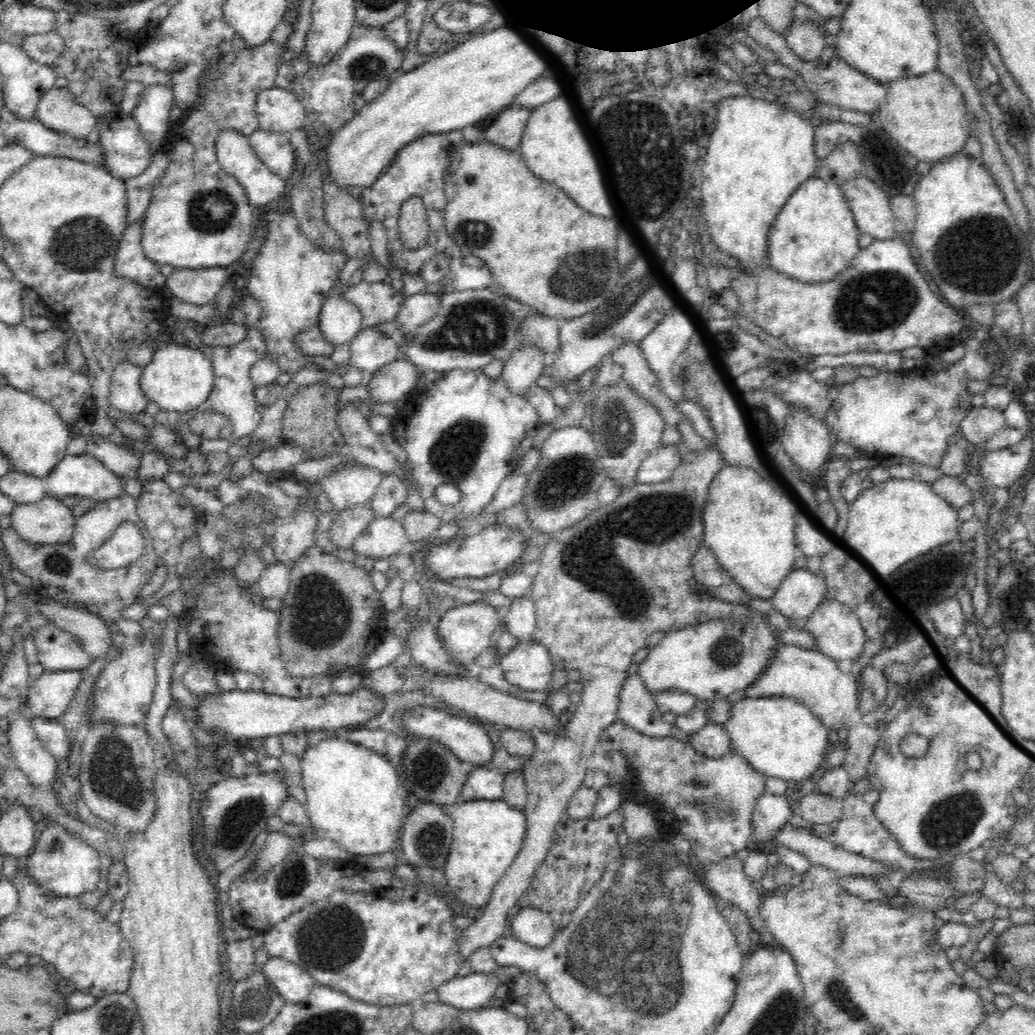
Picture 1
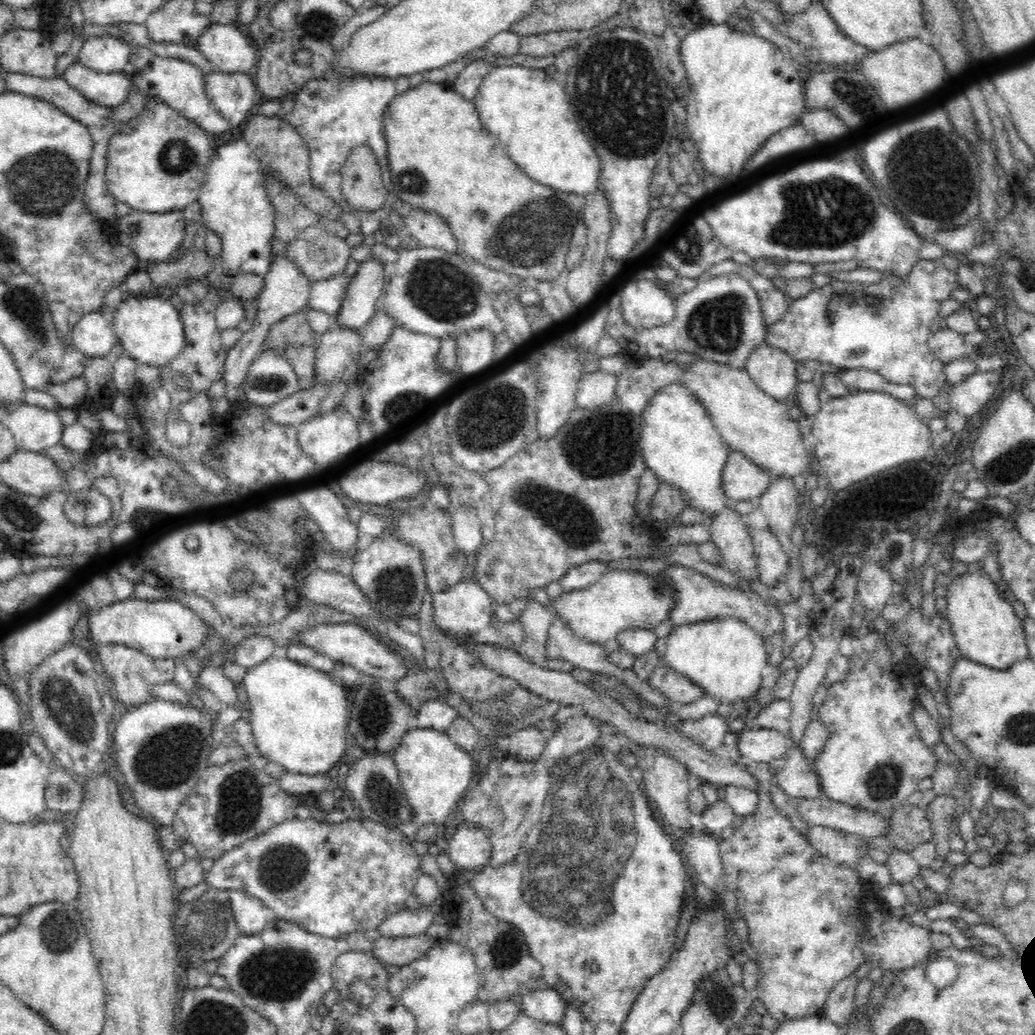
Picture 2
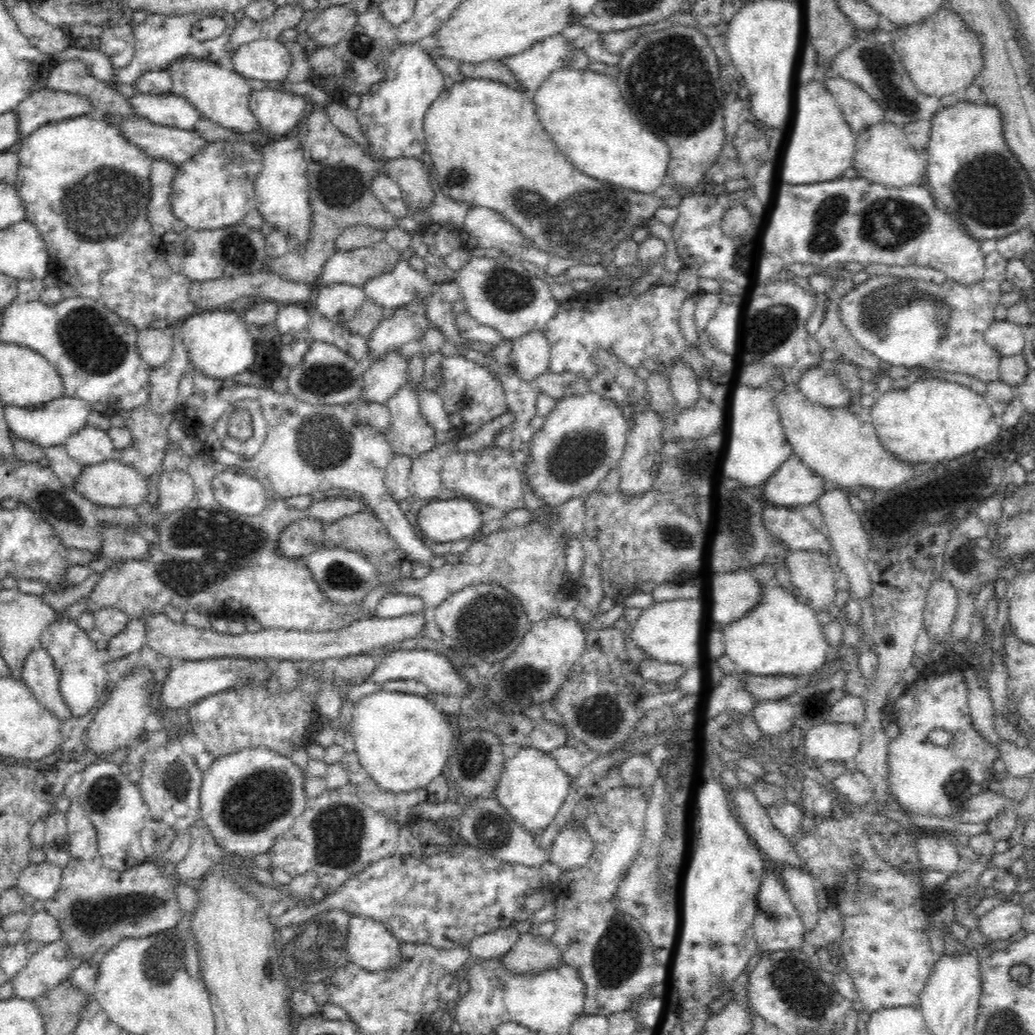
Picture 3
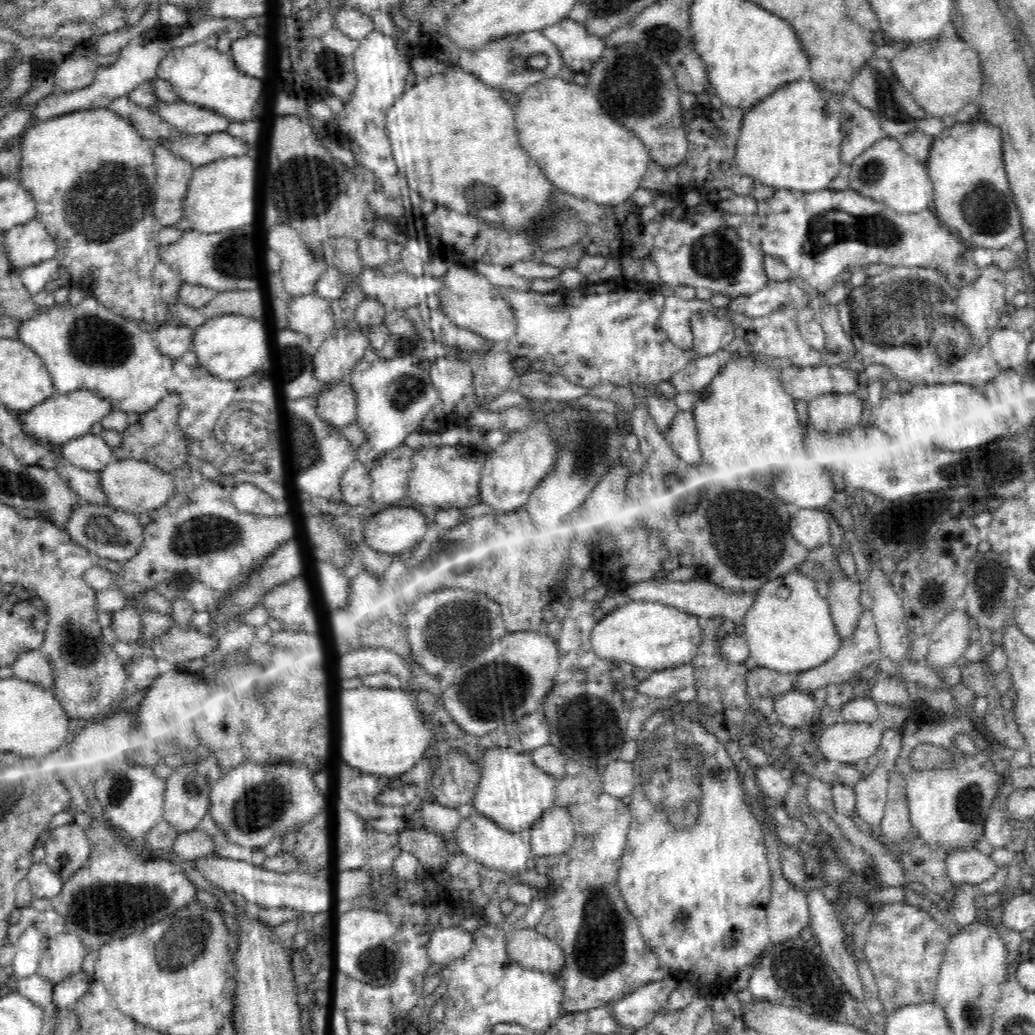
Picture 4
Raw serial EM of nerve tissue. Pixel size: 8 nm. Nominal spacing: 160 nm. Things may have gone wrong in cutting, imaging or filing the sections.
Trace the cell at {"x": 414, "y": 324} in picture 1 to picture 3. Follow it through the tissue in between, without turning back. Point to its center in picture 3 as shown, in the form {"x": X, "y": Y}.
{"x": 409, "y": 323}

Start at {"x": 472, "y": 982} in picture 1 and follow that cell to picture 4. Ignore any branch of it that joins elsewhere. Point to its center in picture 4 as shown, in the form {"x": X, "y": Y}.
{"x": 448, "y": 944}

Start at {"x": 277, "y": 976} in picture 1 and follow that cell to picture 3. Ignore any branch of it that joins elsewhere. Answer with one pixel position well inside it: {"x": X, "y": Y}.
{"x": 373, "y": 947}

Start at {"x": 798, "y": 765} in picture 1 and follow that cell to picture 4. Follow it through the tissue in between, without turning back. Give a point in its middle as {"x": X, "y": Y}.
{"x": 794, "y": 635}

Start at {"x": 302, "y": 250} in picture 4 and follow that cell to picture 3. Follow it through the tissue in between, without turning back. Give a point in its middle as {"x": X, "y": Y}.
{"x": 347, "y": 268}

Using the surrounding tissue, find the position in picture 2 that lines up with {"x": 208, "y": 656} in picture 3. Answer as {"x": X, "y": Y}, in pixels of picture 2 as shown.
{"x": 109, "y": 606}

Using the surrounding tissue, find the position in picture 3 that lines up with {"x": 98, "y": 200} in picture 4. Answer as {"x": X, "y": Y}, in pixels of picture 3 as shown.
{"x": 98, "y": 198}

